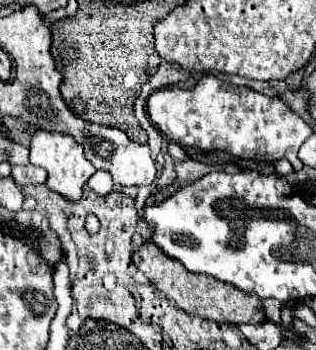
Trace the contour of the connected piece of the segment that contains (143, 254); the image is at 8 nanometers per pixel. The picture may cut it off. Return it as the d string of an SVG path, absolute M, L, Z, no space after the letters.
M145 241L141 247L137 247L131 253L131 259L135 263L135 267L139 271L143 271L147 275L147 279L169 299L173 301L179 309L197 315L197 317L205 317L205 319L213 319L217 323L229 323L229 325L241 325L241 323L263 323L265 321L265 313L263 313L263 305L257 299L257 295L245 295L243 291L237 291L237 287L229 287L229 283L221 283L217 279L209 279L205 275L197 275L191 273L183 267L183 263L177 263L177 259L167 257L155 243Z

